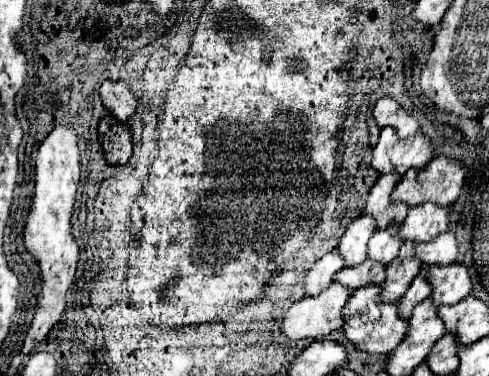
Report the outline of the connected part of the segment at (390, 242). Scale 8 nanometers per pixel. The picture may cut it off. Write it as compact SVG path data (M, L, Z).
M394 224L394 226L388 226L386 230L376 230L374 236L370 238L368 258L376 260L376 262L390 264L390 262L398 256L400 246L404 244L404 240L398 238L400 226L402 226L402 224Z

